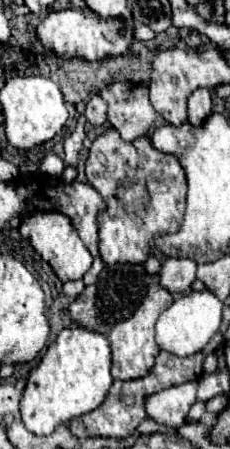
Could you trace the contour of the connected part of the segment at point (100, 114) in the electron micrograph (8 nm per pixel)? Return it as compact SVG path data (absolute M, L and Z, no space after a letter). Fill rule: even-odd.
M91 96L91 100L85 106L85 118L93 126L101 126L107 120L107 104L103 102L101 96Z

